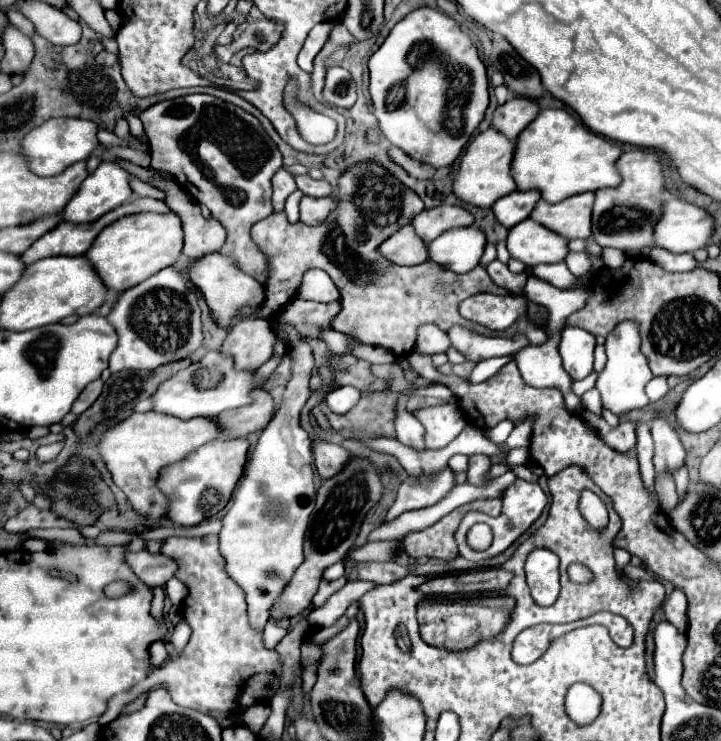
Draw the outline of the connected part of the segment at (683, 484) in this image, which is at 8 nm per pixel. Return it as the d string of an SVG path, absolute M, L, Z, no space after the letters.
M681 466L677 472L673 472L673 478L675 478L675 484L677 484L677 492L679 492L679 498L683 498L683 496L685 496L685 490L687 490L687 484L689 484L687 466Z

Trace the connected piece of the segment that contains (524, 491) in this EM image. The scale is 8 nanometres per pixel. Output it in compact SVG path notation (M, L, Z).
M515 480L513 488L509 488L509 490L505 492L505 496L503 496L503 514L501 514L501 520L487 520L487 524L489 524L491 530L493 530L493 544L491 544L487 550L483 550L483 552L473 550L473 548L467 544L465 534L467 534L467 530L471 528L471 524L475 524L475 520L465 520L465 522L461 522L459 532L457 532L457 536L455 536L455 538L457 538L457 544L459 544L459 554L461 554L463 558L471 560L471 562L481 562L481 560L487 560L487 558L493 558L493 556L505 552L505 550L541 516L541 512L543 512L545 506L547 506L547 496L545 496L545 492L541 490L539 484L525 482L525 480Z

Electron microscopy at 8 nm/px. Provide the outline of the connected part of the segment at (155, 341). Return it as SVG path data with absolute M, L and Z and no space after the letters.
M175 266L163 268L145 282L121 292L107 316L119 334L119 346L109 358L109 370L149 370L189 358L203 344L201 308L193 282Z

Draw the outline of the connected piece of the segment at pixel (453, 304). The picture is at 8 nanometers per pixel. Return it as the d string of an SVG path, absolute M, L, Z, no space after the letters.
M369 162L355 164L339 178L339 206L321 226L307 226L301 221L287 222L283 211L273 212L251 228L255 244L269 262L265 280L265 300L261 306L243 306L239 316L273 318L287 302L297 296L301 276L311 268L323 268L343 296L343 310L333 320L333 330L353 334L359 340L383 346L395 356L403 358L415 346L417 328L423 324L437 324L447 332L453 324L471 328L471 322L461 318L459 304L475 294L489 292L507 296L509 292L497 286L483 266L467 274L455 274L441 264L423 262L421 266L397 266L385 260L377 248L393 232L409 224L425 206L421 198L397 182L385 168Z

